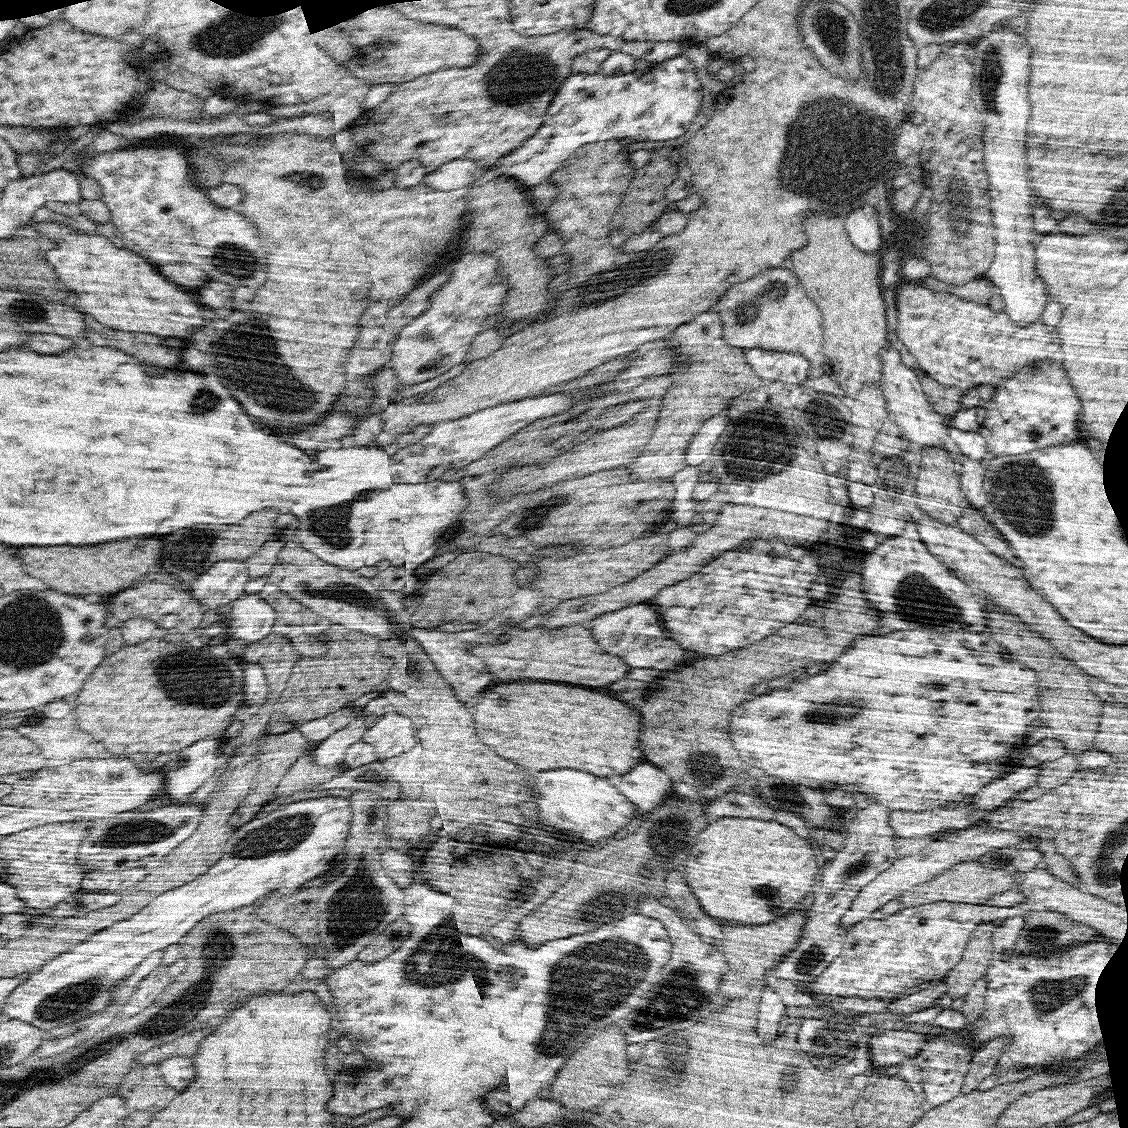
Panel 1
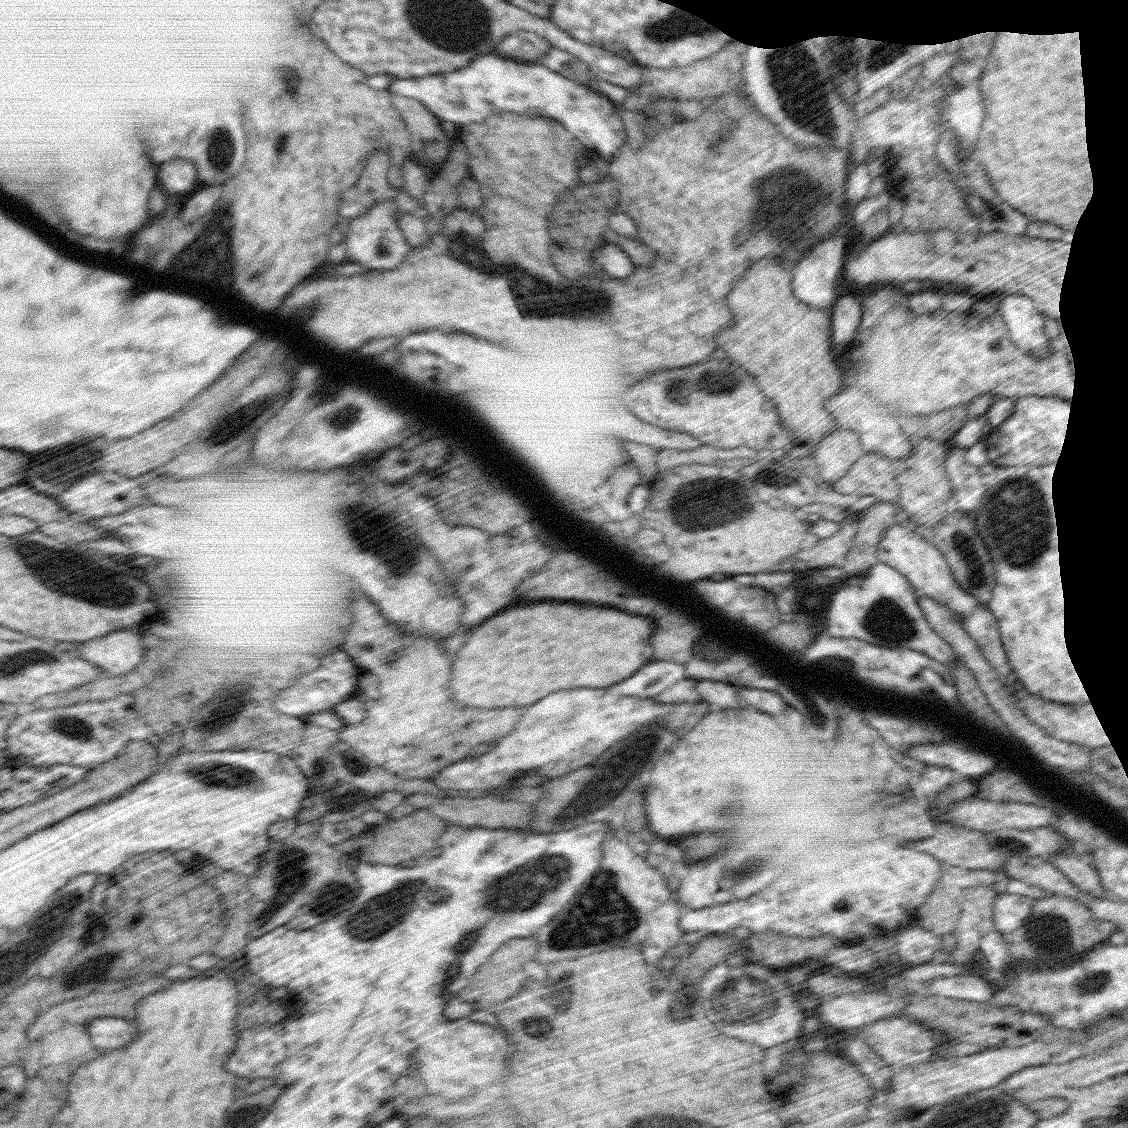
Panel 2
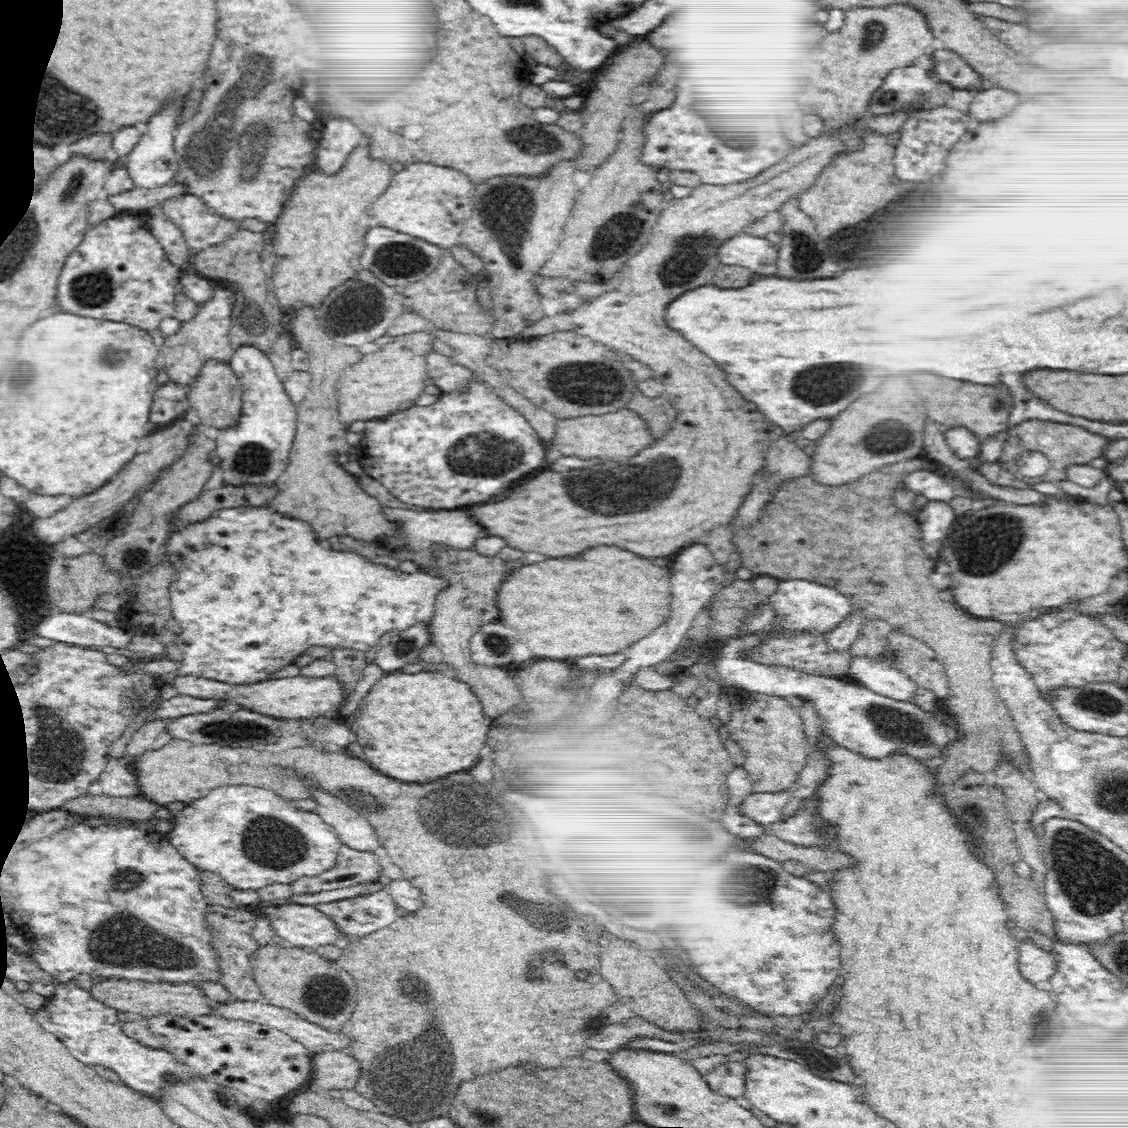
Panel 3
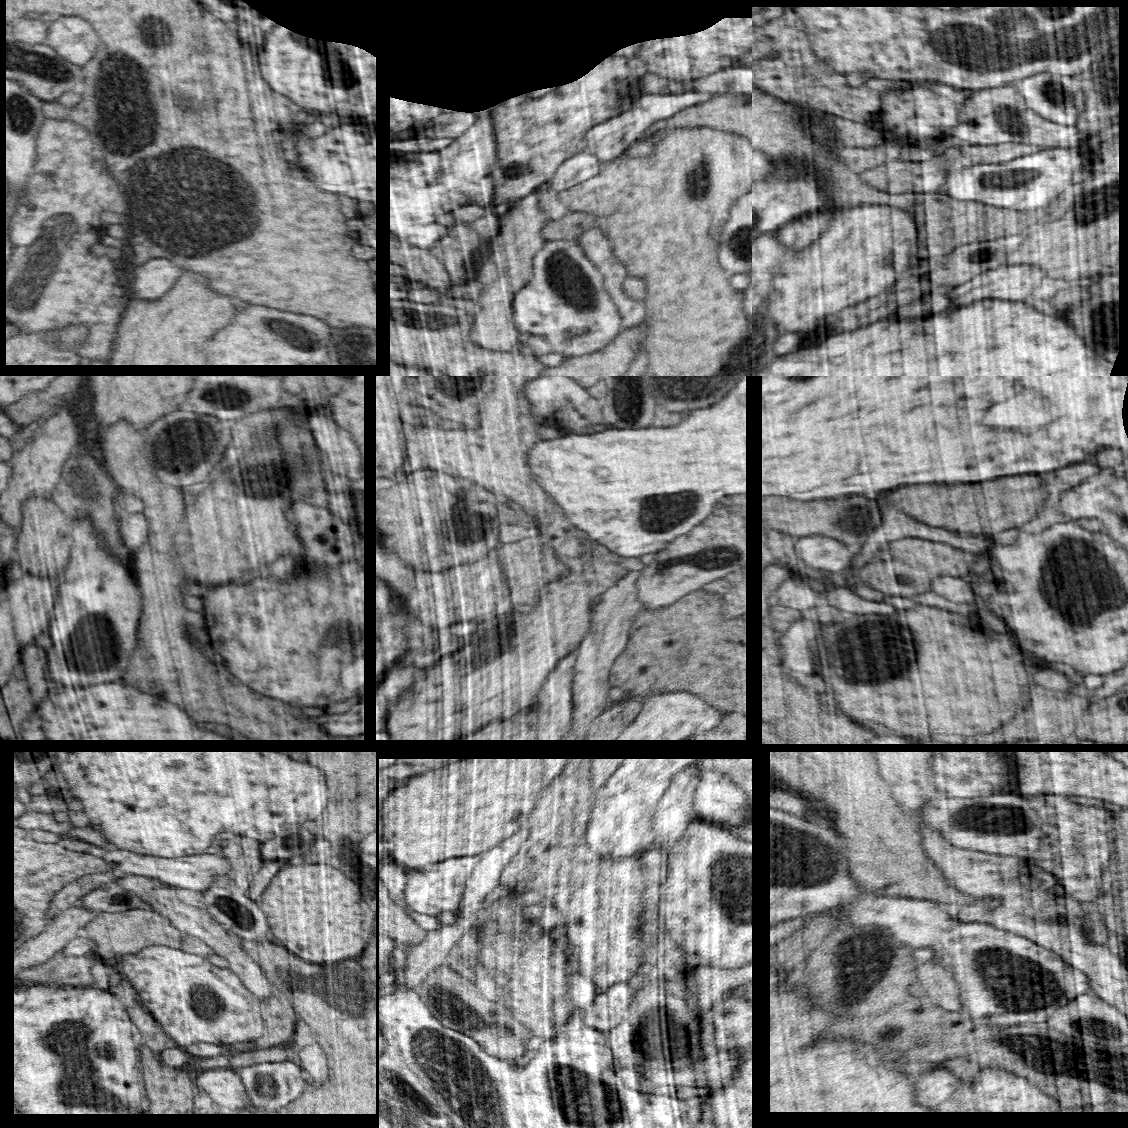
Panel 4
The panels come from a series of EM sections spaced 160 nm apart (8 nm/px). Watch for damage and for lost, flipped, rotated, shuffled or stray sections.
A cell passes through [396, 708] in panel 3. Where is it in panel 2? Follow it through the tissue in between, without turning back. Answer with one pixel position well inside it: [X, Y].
[724, 765]

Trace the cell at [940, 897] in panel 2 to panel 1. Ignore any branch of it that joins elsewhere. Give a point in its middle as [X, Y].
[960, 980]

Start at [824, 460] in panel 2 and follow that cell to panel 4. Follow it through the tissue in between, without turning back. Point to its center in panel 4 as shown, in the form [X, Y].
[124, 462]

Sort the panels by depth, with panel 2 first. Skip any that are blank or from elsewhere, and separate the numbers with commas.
2, 1, 4, 3

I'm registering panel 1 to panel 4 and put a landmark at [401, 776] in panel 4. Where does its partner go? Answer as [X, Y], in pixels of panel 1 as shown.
[635, 692]

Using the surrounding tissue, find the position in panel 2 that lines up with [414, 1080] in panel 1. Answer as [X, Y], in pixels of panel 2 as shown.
[338, 1031]

